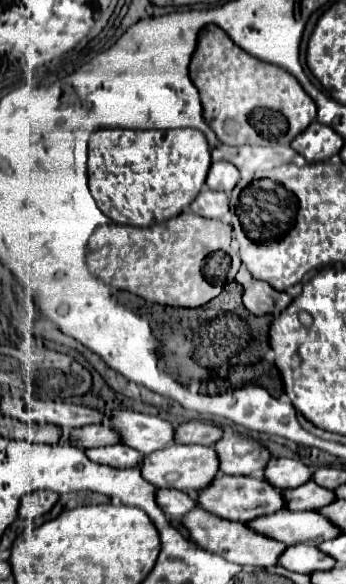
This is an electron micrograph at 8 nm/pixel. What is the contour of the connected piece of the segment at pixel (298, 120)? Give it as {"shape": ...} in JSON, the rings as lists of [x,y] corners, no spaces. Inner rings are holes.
{"shape":[[[217,25],[199,31],[189,75],[199,89],[207,123],[225,145],[289,145],[317,117],[313,99],[289,71],[245,53]]]}

